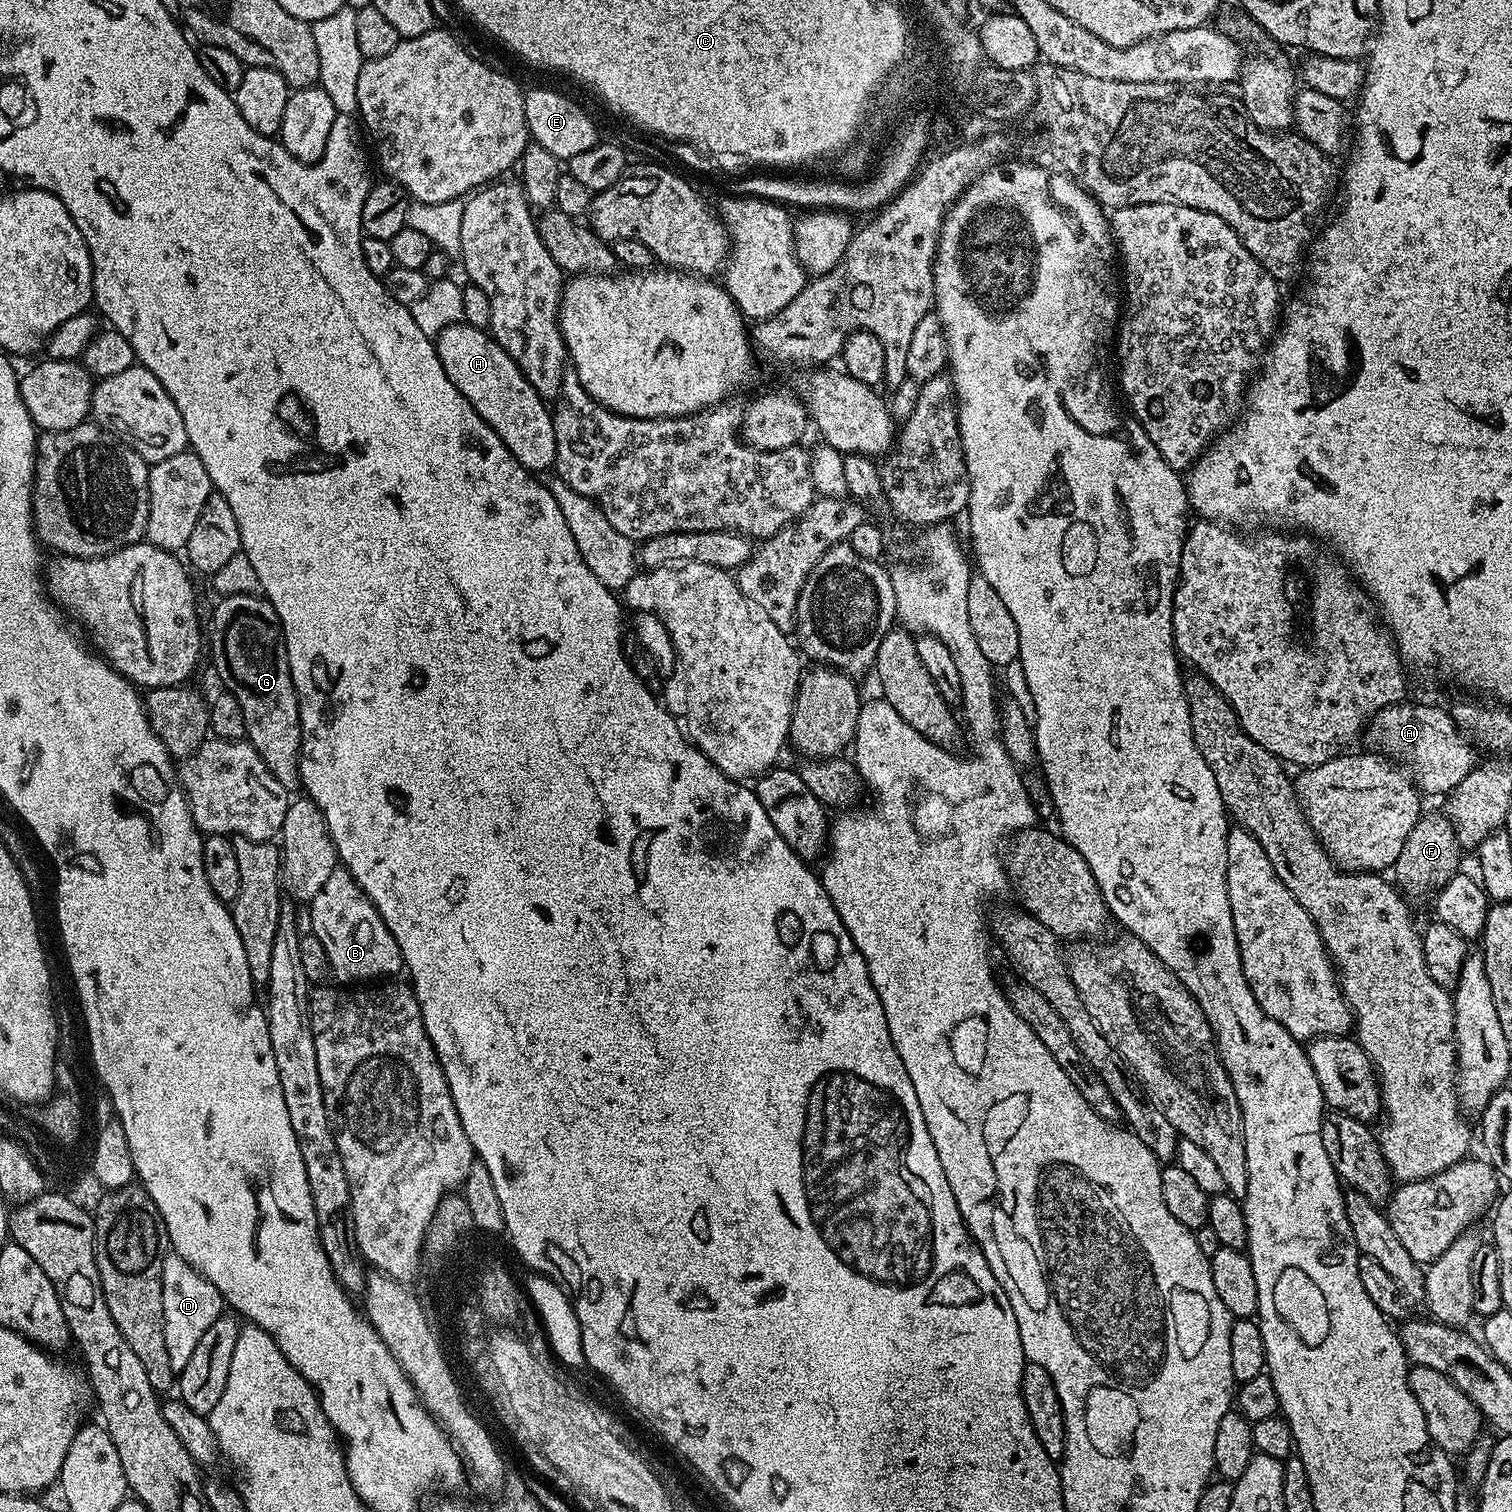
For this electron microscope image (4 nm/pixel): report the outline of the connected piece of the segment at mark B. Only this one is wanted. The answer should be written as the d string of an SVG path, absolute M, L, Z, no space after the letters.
M337 870L330 874L330 878L326 878L326 884L318 890L318 894L314 894L309 908L312 908L308 912L312 919L311 935L316 936L326 949L326 958L333 977L337 976L340 980L372 980L375 976L392 978L396 971L404 968L404 959L394 934L390 934L386 922L382 922L370 898L357 886L356 879L347 870Z

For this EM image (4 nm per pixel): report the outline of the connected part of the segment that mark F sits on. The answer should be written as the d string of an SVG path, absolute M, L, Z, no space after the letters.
M1425 811L1414 830L1410 830L1410 838L1406 838L1406 846L1402 846L1394 865L1394 880L1401 893L1408 898L1424 896L1450 882L1461 871L1460 848L1461 841L1456 839L1456 829L1447 815Z

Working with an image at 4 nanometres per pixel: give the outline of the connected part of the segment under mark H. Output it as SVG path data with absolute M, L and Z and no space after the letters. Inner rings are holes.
M461 322L443 328L435 337L436 353L442 362L442 370L454 382L454 386L474 406L480 417L502 438L502 442L514 454L516 461L533 474L541 474L556 463L554 426L549 405L526 382L522 370L502 350L498 341L483 328Z

